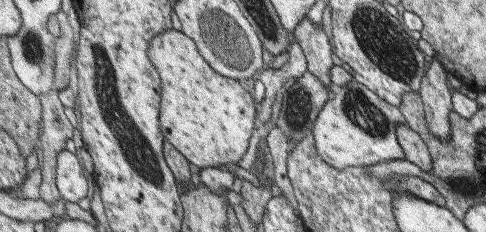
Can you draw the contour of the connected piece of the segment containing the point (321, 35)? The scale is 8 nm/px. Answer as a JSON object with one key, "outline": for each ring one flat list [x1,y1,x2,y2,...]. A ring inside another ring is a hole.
{"outline":[[308,18,296,27,294,37,304,49,307,68,315,74,327,87,336,88,332,84,331,70,337,63,334,45,324,28]]}

